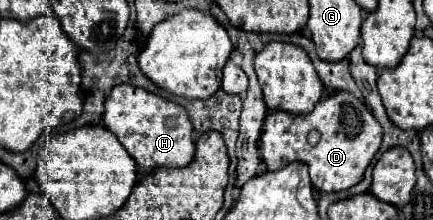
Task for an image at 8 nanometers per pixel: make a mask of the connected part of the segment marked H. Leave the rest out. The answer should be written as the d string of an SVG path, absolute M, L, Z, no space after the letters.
M117 85L105 99L103 125L113 131L119 143L135 159L139 167L185 167L195 157L193 125L185 107L153 95L135 85Z

